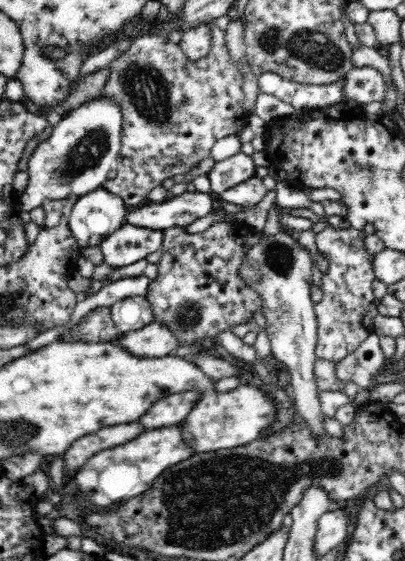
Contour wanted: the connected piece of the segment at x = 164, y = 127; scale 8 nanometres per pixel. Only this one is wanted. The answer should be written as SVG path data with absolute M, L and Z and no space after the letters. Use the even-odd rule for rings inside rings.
M212 23L208 25L213 29L212 47L209 55L203 58L187 58L179 44L150 35L134 39L130 48L112 61L112 75L106 81L102 94L114 98L115 103L122 108L124 127L120 135L122 147L117 157L117 176L103 182L101 187L122 198L130 209L146 204L144 197L154 187L160 186L163 179L178 178L186 173L186 170L208 157L215 141L237 134L248 123L249 114L243 105L245 95L242 70L229 54L224 31Z

